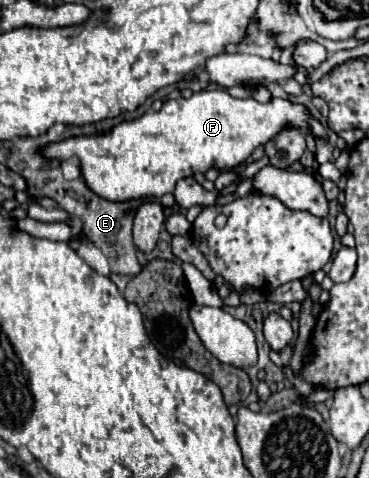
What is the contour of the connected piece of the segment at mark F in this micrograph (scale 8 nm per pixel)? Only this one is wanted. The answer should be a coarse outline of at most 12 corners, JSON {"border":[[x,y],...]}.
{"border":[[202,90],[68,138],[106,200],[160,198],[244,164],[282,128],[328,140],[304,104]]}

